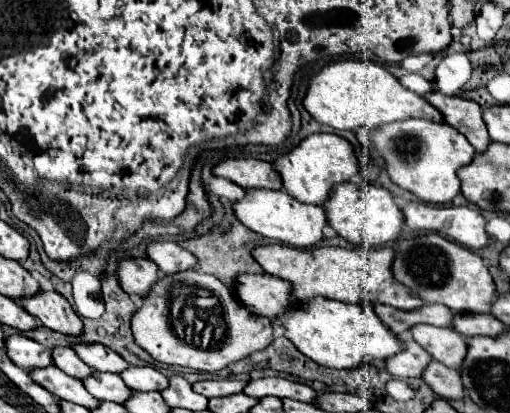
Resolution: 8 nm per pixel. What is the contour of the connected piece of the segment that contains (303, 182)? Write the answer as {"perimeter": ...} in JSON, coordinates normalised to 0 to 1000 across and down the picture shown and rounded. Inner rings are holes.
{"perimeter":[[[624,320],[624,324],[600,329],[565,373],[549,378],[537,392],[537,407],[549,421],[557,460],[569,475],[576,475],[580,484],[600,489],[600,494],[631,499],[635,484],[643,479],[647,460],[659,446],[682,441],[686,431],[694,431],[702,421],[706,392],[702,392],[702,383],[694,373],[690,349],[678,334],[671,334],[663,324],[631,324],[631,320]]]}

